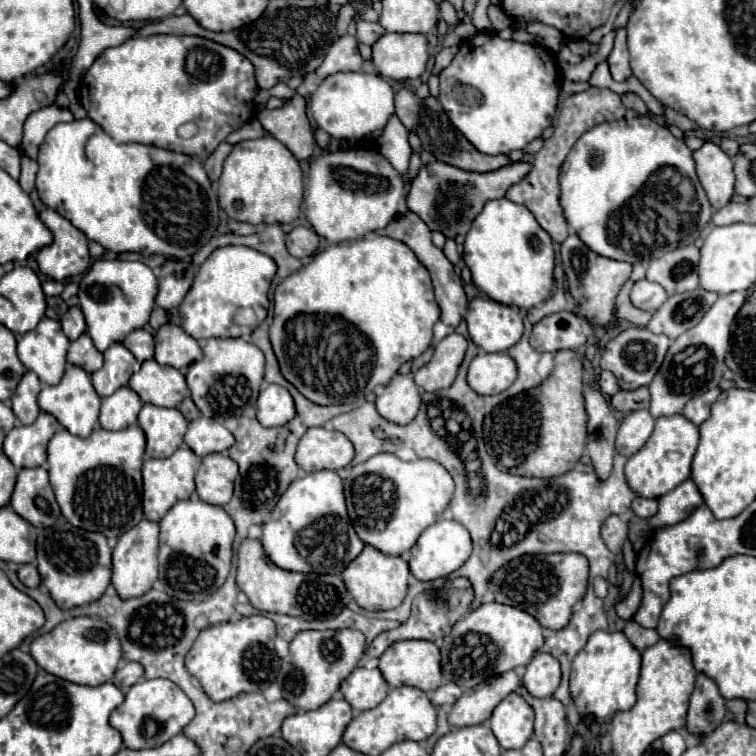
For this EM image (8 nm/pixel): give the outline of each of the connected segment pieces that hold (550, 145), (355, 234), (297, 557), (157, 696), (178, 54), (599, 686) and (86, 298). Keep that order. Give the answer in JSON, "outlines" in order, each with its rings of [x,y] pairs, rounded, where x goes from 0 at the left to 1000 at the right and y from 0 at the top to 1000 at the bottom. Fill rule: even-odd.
{"outlines":[[[[779,115],[776,120],[761,123],[755,128],[750,128],[742,139],[742,152],[734,168],[734,176],[729,184],[724,184],[716,194],[716,200],[708,202],[708,210],[702,216],[702,226],[689,237],[689,242],[679,245],[668,261],[679,269],[694,271],[708,290],[713,292],[713,298],[729,311],[729,316],[734,321],[742,321],[750,316],[753,311],[753,298],[745,287],[742,271],[739,271],[739,221],[745,216],[745,210],[750,208],[753,197],[758,194],[758,189],[782,168],[800,163],[800,160],[813,160],[821,157],[827,152],[827,142],[821,136],[821,128],[816,123],[811,123],[808,118],[792,118],[792,115]]],[[[448,197],[422,205],[411,213],[409,224],[409,242],[403,247],[403,287],[417,303],[422,313],[430,313],[440,321],[478,316],[483,308],[496,303],[507,303],[528,279],[528,266],[533,263],[536,239],[533,231],[520,224],[520,218],[496,197]]],[[[435,620],[409,626],[398,634],[390,634],[380,644],[361,676],[358,689],[348,694],[345,718],[366,750],[419,761],[454,758],[454,753],[483,724],[459,681],[454,636],[443,623]]],[[[189,898],[171,911],[165,927],[149,940],[147,959],[160,967],[168,991],[205,991],[237,972],[255,948],[258,935],[253,925],[231,903],[224,898]]],[[[255,46],[171,49],[165,57],[139,65],[126,78],[120,91],[112,97],[107,115],[107,136],[115,144],[115,152],[155,189],[205,192],[245,205],[274,208],[292,187],[300,184],[303,176],[337,155],[340,107],[332,81],[306,62]],[[247,160],[261,163],[263,176],[253,184],[239,184],[234,179],[234,168]]],[[[787,835],[771,861],[758,872],[755,885],[755,922],[763,930],[763,940],[771,946],[787,946],[790,954],[800,954],[813,940],[835,938],[843,927],[840,909],[848,890],[848,864],[837,856],[824,835]]],[[[131,343],[107,369],[102,390],[115,425],[115,440],[120,448],[126,448],[126,459],[131,459],[131,464],[139,464],[147,454],[163,451],[173,438],[187,435],[197,427],[208,390],[208,366],[187,345]]]]}

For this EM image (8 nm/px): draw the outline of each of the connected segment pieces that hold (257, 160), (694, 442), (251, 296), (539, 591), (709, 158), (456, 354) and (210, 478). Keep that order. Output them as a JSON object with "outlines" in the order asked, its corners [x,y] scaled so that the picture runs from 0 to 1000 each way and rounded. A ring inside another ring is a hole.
{"outlines":[[[[364,181],[319,187],[298,210],[290,234],[290,271],[303,290],[340,295],[385,295],[401,266],[401,229],[388,202]]],[[[903,549],[872,552],[866,557],[866,570],[861,573],[858,583],[851,589],[848,597],[832,604],[827,615],[827,631],[832,644],[843,655],[861,657],[861,660],[885,652],[914,628],[914,610],[922,589],[925,589],[925,565],[919,560],[914,560]]],[[[300,324],[284,329],[271,348],[263,353],[263,361],[253,377],[253,385],[245,390],[237,403],[239,433],[255,448],[279,448],[279,446],[327,446],[335,435],[311,427],[311,417],[319,406],[335,406],[340,417],[340,430],[351,425],[356,409],[356,380],[366,358],[364,345],[356,337],[348,337],[332,327]]],[[[766,731],[692,734],[673,742],[652,761],[655,795],[705,813],[724,832],[745,832],[755,819],[755,803],[776,784],[779,742]]],[[[935,187],[935,189],[930,189],[930,194],[925,200],[917,202],[917,210],[922,216],[922,231],[935,255],[940,274],[946,279],[959,274],[972,255],[972,250],[970,250],[972,231],[970,231],[967,208],[959,205],[954,200],[954,194]]],[[[594,440],[578,459],[565,483],[549,493],[549,507],[562,517],[591,515],[604,499],[607,483],[618,464],[618,448],[607,440]]],[[[298,599],[271,602],[258,628],[263,657],[279,668],[298,668],[308,655],[308,636],[313,626],[313,612]]]]}

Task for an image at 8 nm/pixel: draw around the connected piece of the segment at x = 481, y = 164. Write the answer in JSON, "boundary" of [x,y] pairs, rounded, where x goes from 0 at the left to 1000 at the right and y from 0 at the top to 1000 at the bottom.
{"boundary":[[[530,118],[525,126],[522,126],[522,136],[525,136],[525,152],[530,157],[530,163],[538,168],[538,173],[549,173],[557,184],[557,192],[562,200],[573,202],[573,208],[578,213],[586,213],[591,218],[599,218],[599,221],[607,221],[607,224],[615,224],[615,226],[634,226],[634,229],[642,229],[642,226],[657,226],[660,221],[668,221],[673,216],[673,208],[671,205],[639,205],[634,202],[594,160],[591,149],[586,147],[581,131],[575,128],[552,128],[546,120],[541,118]]]}

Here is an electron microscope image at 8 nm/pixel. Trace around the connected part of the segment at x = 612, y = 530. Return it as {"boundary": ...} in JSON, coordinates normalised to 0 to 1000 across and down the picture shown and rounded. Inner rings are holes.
{"boundary":[[[808,681],[795,697],[795,713],[808,731],[819,731],[824,726],[824,718],[829,716],[829,692],[821,684]]]}

